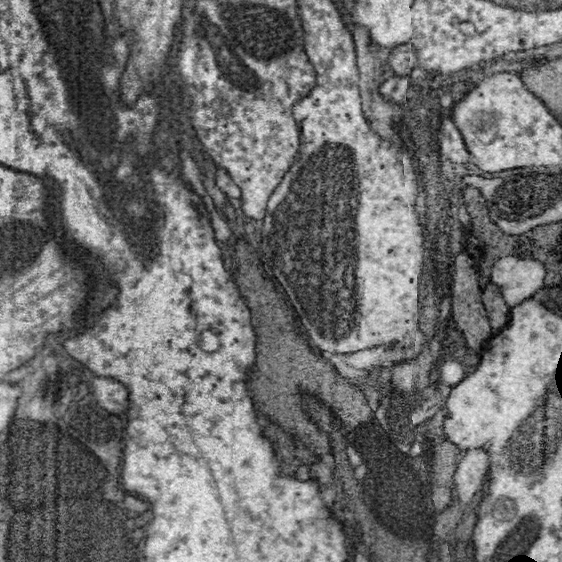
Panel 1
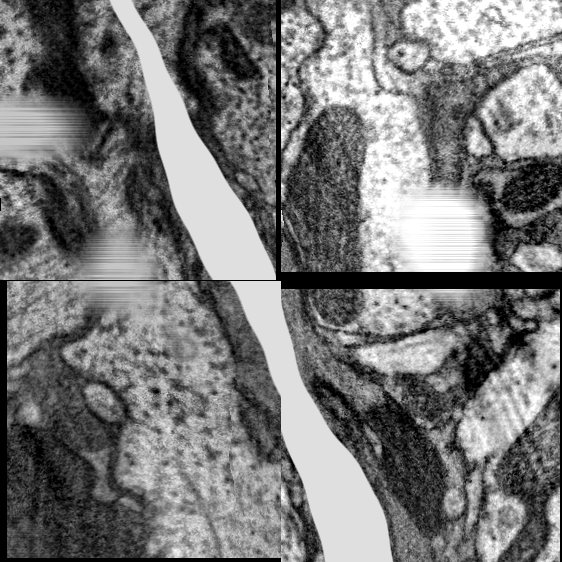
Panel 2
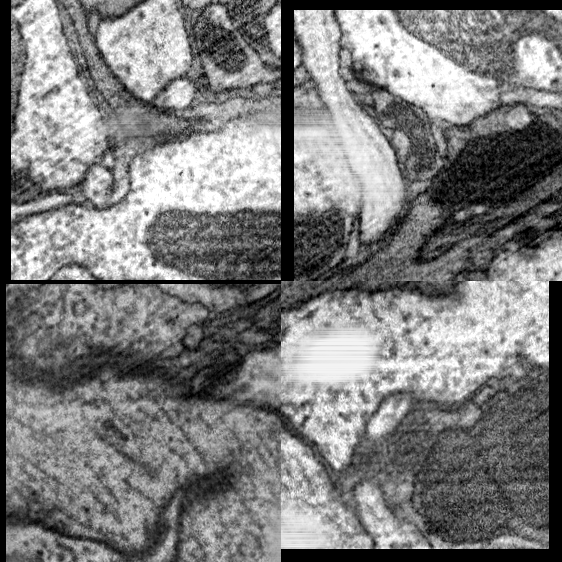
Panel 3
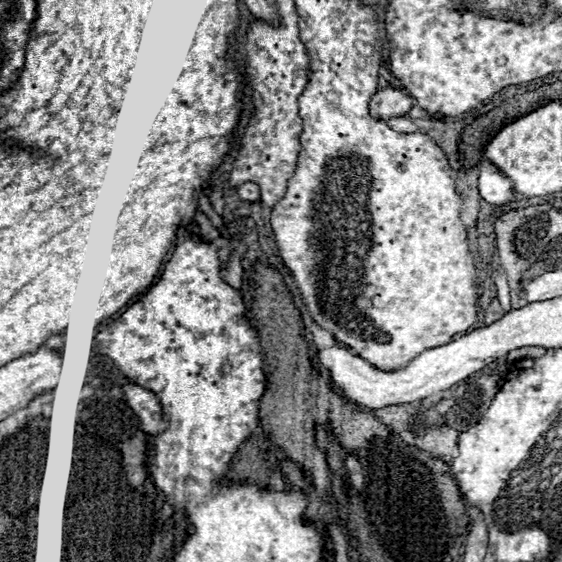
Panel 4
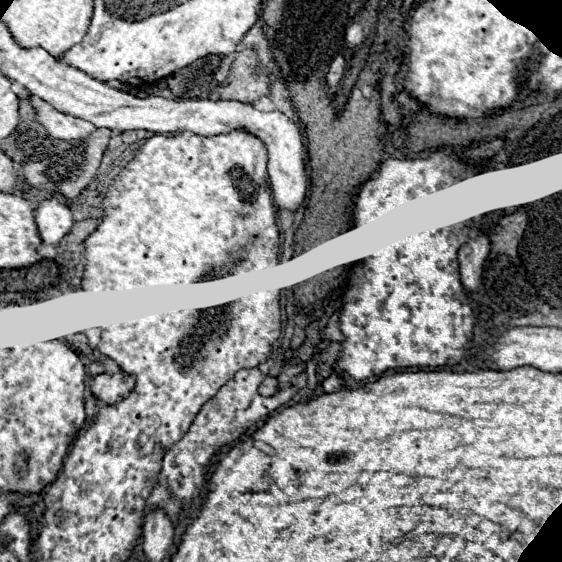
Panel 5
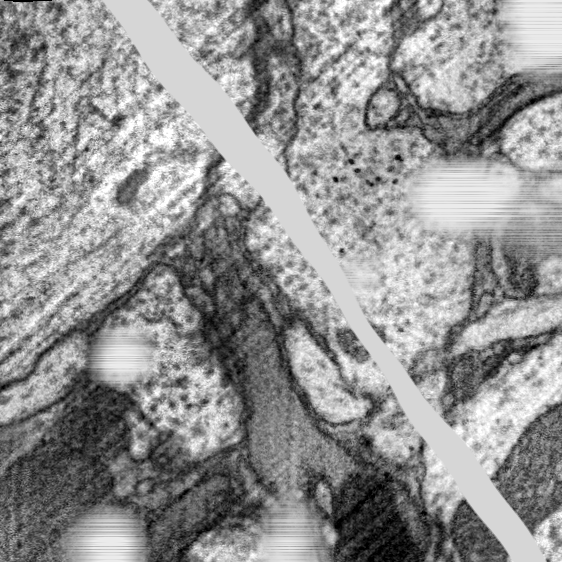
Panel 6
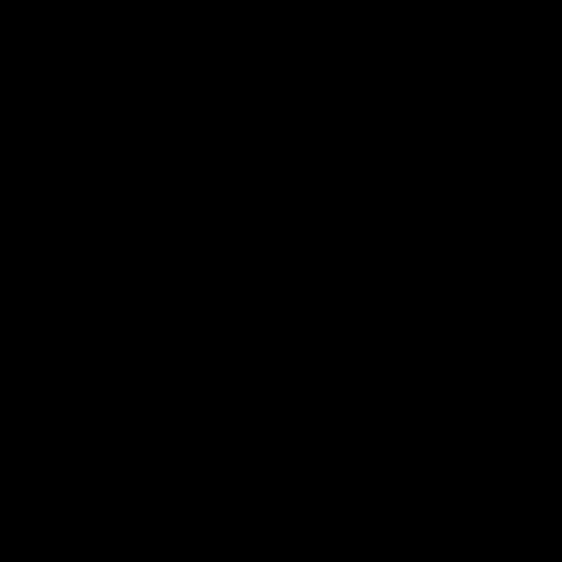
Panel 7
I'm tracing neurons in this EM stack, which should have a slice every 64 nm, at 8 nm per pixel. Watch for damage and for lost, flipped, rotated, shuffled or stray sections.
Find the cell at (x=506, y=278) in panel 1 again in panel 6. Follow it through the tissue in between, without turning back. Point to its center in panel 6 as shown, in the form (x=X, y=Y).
(x=554, y=275)

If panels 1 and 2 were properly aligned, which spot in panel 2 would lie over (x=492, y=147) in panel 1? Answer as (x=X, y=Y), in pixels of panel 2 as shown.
(x=508, y=133)

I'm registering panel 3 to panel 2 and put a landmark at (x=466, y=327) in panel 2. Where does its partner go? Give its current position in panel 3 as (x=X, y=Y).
(x=343, y=119)

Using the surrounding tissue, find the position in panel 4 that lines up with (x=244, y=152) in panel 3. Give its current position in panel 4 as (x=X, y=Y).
(x=432, y=245)

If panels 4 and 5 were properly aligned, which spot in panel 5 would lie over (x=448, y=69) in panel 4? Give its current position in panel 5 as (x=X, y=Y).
(x=36, y=391)

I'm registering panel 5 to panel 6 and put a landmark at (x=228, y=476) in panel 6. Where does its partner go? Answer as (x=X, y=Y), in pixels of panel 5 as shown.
(x=420, y=137)

